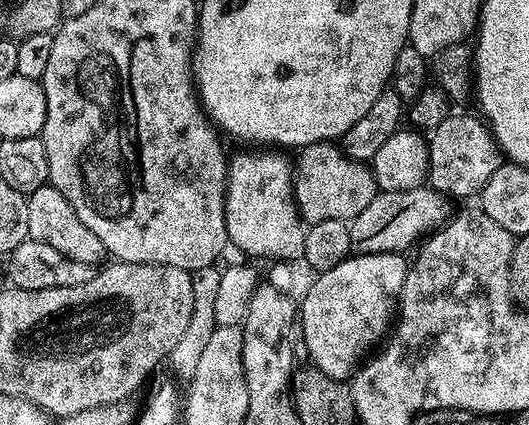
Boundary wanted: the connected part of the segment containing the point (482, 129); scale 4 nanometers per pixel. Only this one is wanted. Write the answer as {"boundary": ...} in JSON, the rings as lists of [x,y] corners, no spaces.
{"boundary":[[[450,113],[439,127],[430,132],[429,138],[429,175],[430,188],[447,197],[476,196],[480,194],[490,176],[503,163],[503,155],[482,118],[476,114],[465,115]]]}

